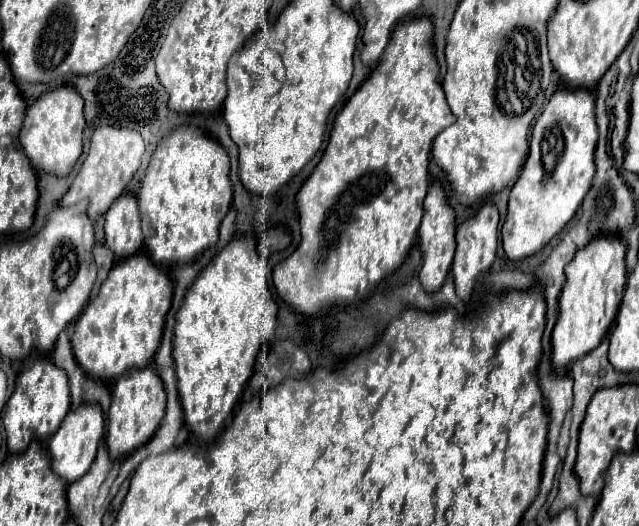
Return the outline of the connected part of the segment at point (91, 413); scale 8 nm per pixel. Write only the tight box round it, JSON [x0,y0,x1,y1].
[49,403,105,483]

